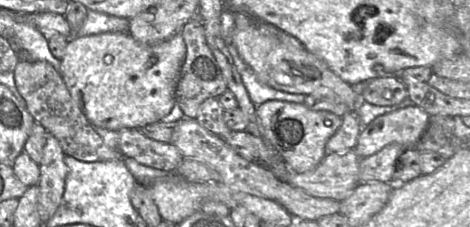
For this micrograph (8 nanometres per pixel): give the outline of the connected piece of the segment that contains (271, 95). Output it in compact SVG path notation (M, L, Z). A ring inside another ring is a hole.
M231 44L229 51L233 57L234 64L241 76L242 82L249 94L251 101L258 107L266 101L276 100L291 103L304 103L306 95L293 94L274 89L262 83L254 71L239 56L236 48Z

